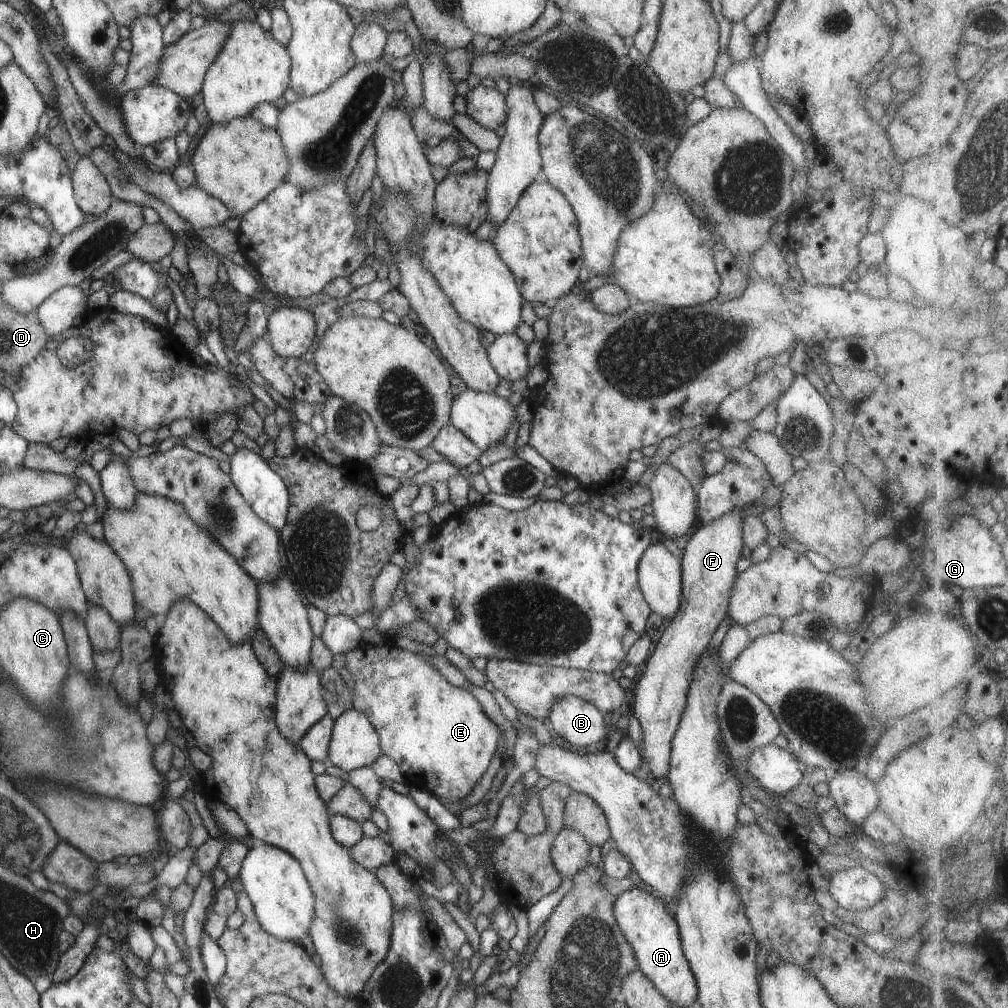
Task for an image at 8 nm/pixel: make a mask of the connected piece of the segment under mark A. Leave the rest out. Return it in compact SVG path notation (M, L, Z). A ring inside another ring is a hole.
M638 887L632 888L617 896L613 911L619 929L633 948L638 968L670 1002L690 1007L697 999L696 977L684 956L679 926L662 899Z

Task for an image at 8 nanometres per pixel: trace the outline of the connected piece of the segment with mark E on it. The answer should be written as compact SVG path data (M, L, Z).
M365 643L356 647L356 650L346 652L344 656L346 656L346 669L352 674L355 681L354 689L352 690L353 708L365 714L378 731L380 735L380 754L392 758L406 778L410 776L414 776L414 778L418 778L419 776L422 778L425 790L431 794L442 796L442 798L452 800L452 802L454 802L454 800L462 800L463 797L468 796L470 792L474 790L474 786L476 786L478 781L484 776L486 770L488 770L488 766L490 766L490 762L492 762L492 756L494 756L494 753L498 750L498 742L500 742L500 727L498 728L498 725L486 715L472 692L465 688L452 686L428 660L424 660L422 656L404 650L399 646L392 648L392 646L387 647L383 644L383 646L379 647Z

